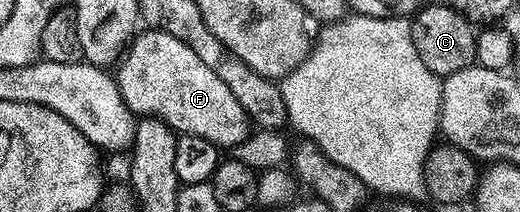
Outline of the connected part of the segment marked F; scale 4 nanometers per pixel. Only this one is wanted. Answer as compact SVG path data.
M141 31L128 45L114 75L126 106L137 117L166 122L177 134L198 134L222 150L232 149L250 135L250 117L230 94L230 86L209 70L186 42L178 42L170 34Z

